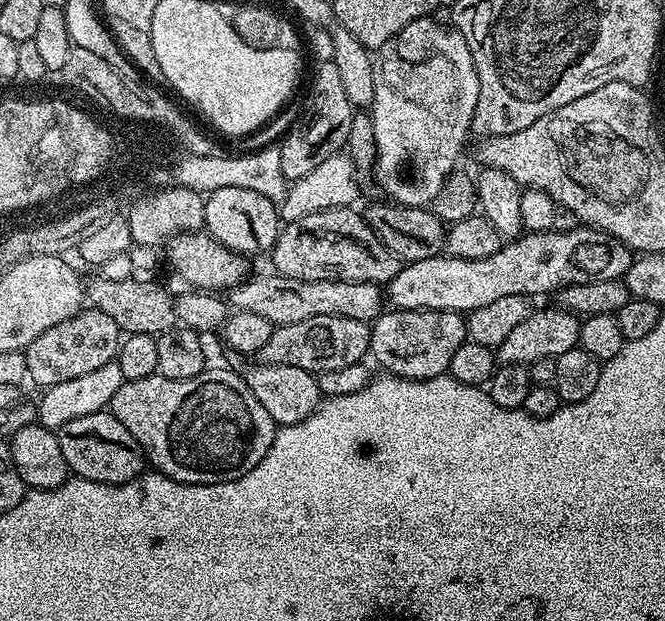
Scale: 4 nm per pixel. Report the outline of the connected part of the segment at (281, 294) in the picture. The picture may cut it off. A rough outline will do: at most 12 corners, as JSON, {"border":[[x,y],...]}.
{"border":[[249,275],[227,293],[235,311],[274,326],[380,317],[370,282]]}

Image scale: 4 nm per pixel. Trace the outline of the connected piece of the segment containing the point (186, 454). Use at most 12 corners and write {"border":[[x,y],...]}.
{"border":[[243,375],[127,380],[113,416],[183,484],[250,474],[278,426]]}

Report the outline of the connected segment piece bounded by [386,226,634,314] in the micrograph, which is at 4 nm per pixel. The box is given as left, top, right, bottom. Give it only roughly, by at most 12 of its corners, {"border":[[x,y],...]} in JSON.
{"border":[[587,226],[529,232],[490,258],[405,263],[396,310],[498,298],[618,280],[633,249]]}

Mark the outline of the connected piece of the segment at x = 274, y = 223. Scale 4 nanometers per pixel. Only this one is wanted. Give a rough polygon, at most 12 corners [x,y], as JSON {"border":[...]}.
{"border":[[231,186],[207,193],[204,228],[255,258],[280,237],[278,204]]}

